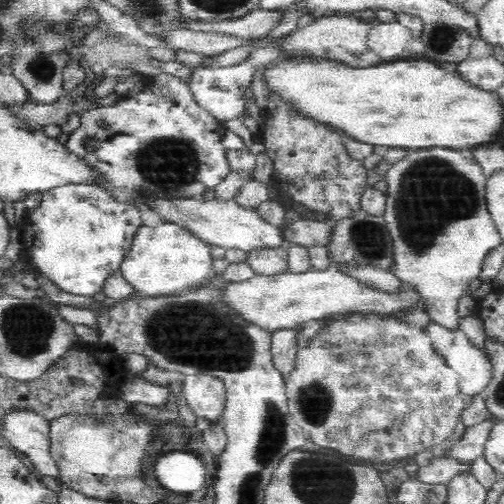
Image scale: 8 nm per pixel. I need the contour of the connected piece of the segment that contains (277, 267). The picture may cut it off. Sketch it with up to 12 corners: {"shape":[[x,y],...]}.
{"shape":[[286,245],[255,248],[247,254],[262,276],[286,272]]}

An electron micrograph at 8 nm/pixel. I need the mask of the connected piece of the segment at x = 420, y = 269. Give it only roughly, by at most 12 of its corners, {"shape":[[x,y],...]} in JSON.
{"shape":[[448,148],[388,169],[393,271],[434,323],[503,245],[489,176]]}

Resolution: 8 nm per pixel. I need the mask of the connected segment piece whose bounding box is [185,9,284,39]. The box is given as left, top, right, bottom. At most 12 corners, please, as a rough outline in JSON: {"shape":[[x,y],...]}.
{"shape":[[260,9],[217,25],[185,21],[191,31],[216,31],[244,39],[268,36],[283,11]]}

